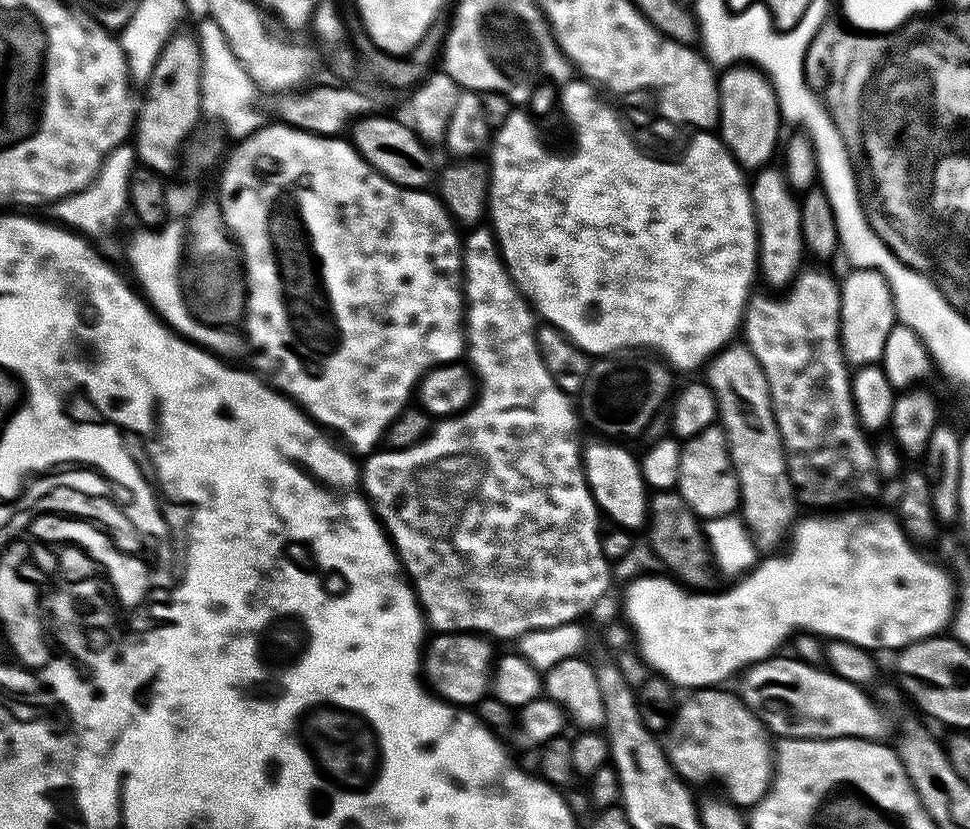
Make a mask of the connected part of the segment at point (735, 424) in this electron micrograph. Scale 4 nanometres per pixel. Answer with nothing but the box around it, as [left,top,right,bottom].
[706,342,798,549]

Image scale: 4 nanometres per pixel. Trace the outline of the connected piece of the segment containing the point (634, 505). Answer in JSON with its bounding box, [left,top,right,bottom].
[582,438,650,530]

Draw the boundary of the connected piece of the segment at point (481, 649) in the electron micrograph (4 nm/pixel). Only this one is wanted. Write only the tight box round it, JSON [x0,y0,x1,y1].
[422,632,494,706]

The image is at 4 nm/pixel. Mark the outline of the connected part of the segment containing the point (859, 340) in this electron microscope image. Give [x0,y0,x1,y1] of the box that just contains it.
[840,268,896,366]

